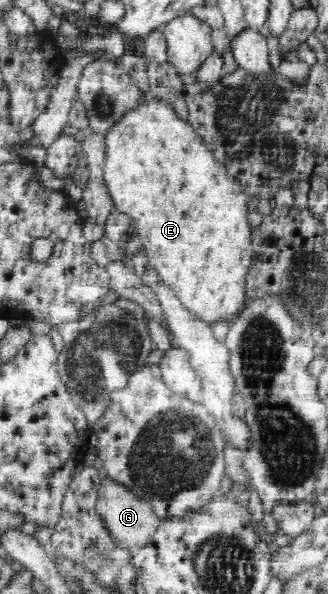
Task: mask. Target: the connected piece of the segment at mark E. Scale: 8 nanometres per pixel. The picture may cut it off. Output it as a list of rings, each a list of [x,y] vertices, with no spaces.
[[[153,99],[153,101],[139,100],[133,109],[129,109],[121,119],[104,133],[105,161],[102,165],[102,176],[107,186],[108,194],[111,196],[114,210],[124,213],[131,218],[132,225],[136,228],[137,234],[142,241],[142,252],[150,262],[150,266],[160,279],[168,285],[183,303],[183,306],[199,319],[206,321],[213,326],[218,321],[228,321],[235,319],[235,316],[243,309],[244,301],[247,299],[245,292],[246,271],[250,266],[252,258],[251,226],[247,221],[247,203],[249,197],[245,194],[245,189],[241,185],[233,185],[233,179],[229,179],[229,173],[223,165],[219,165],[215,156],[207,145],[203,145],[203,138],[197,135],[193,126],[188,121],[183,121],[171,103]]]

